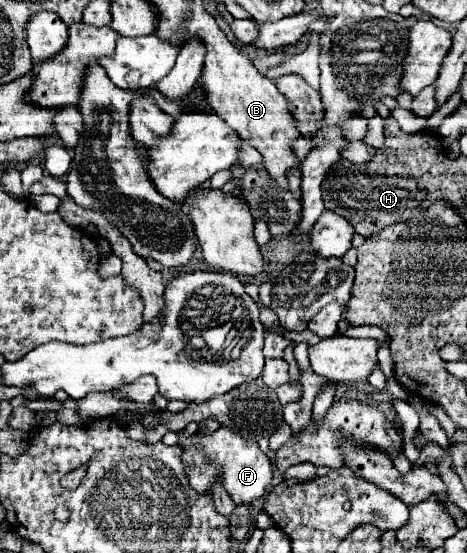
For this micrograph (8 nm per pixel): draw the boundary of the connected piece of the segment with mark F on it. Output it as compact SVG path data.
M219 427L213 435L193 435L193 439L181 447L183 447L183 461L187 463L189 483L197 493L211 491L215 477L221 475L225 479L225 489L229 491L235 503L251 503L263 497L273 481L271 459L259 449L255 441L243 439L241 435L233 433L229 427Z

